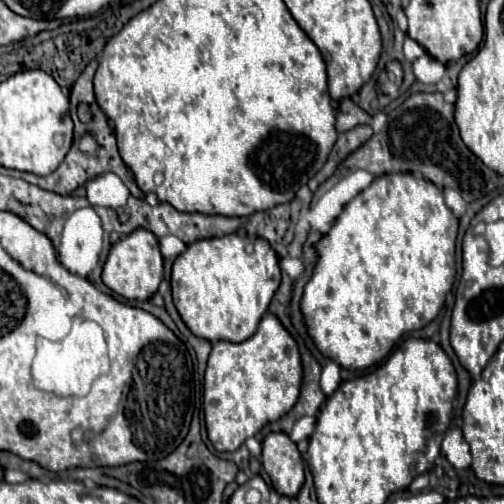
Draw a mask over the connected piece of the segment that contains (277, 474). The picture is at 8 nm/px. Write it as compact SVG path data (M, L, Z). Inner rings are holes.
M270 433L266 435L266 439L262 441L262 467L268 473L268 477L272 479L272 487L278 495L286 495L286 497L296 497L298 489L304 485L304 463L302 463L302 455L296 447L296 443L286 435L286 433Z

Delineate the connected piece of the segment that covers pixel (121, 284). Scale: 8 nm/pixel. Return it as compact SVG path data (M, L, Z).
M136 229L130 235L122 235L120 241L114 243L108 253L108 259L102 269L102 281L112 291L116 291L118 295L130 301L150 299L162 281L162 255L160 255L158 239L154 237L154 233L148 229Z

